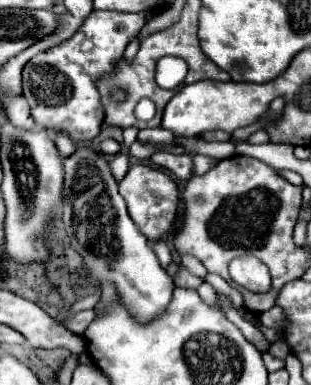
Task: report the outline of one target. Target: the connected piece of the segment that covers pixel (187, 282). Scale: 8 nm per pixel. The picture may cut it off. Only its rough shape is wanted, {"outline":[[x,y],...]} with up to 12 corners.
{"outline":[[179,266],[173,278],[177,286],[197,288],[203,278],[191,274],[185,266]]}

